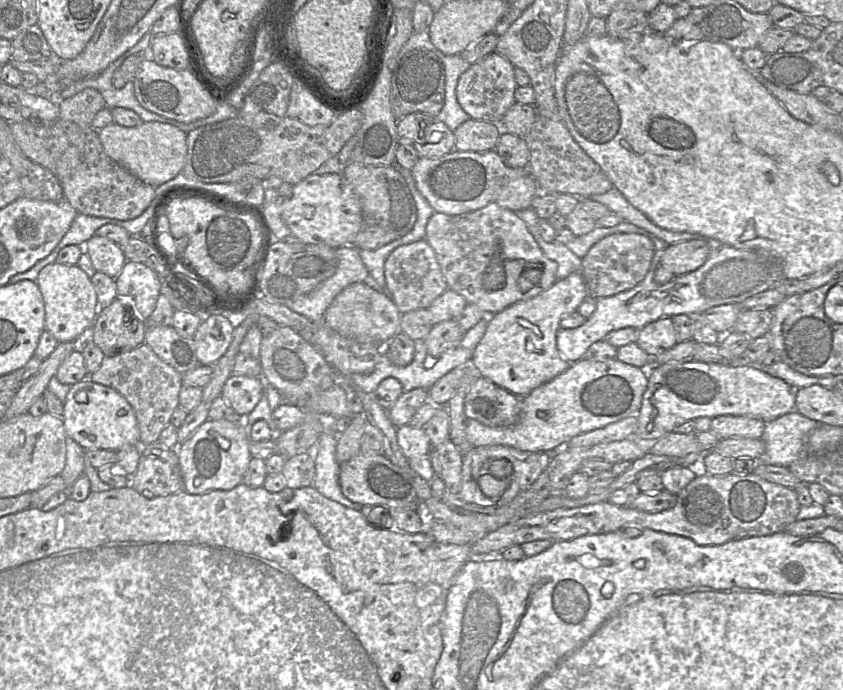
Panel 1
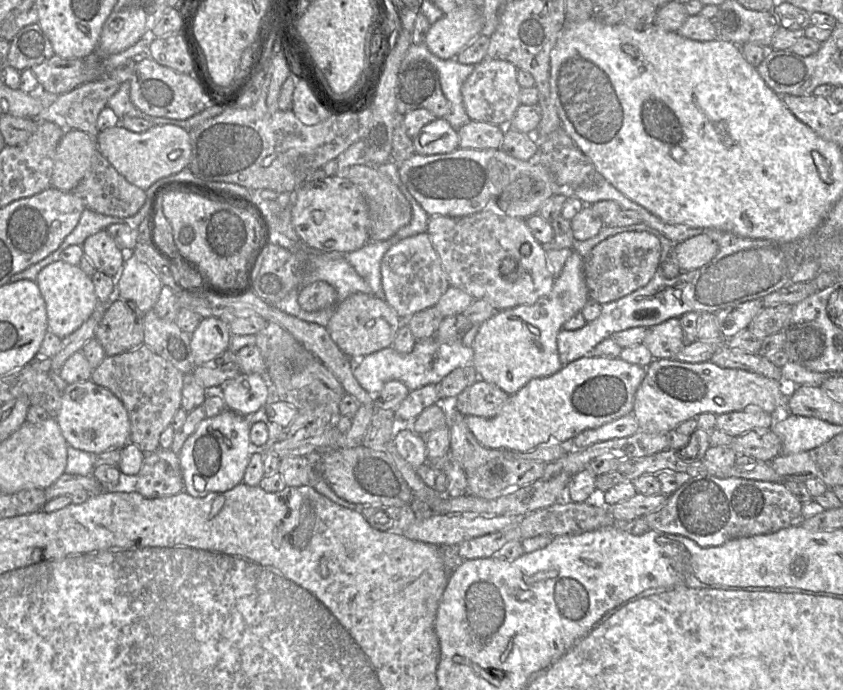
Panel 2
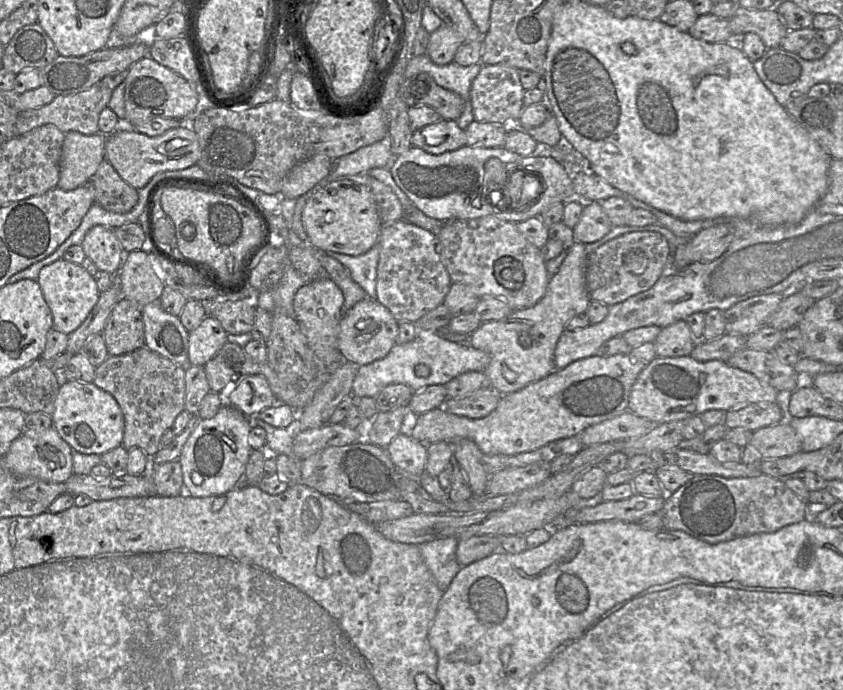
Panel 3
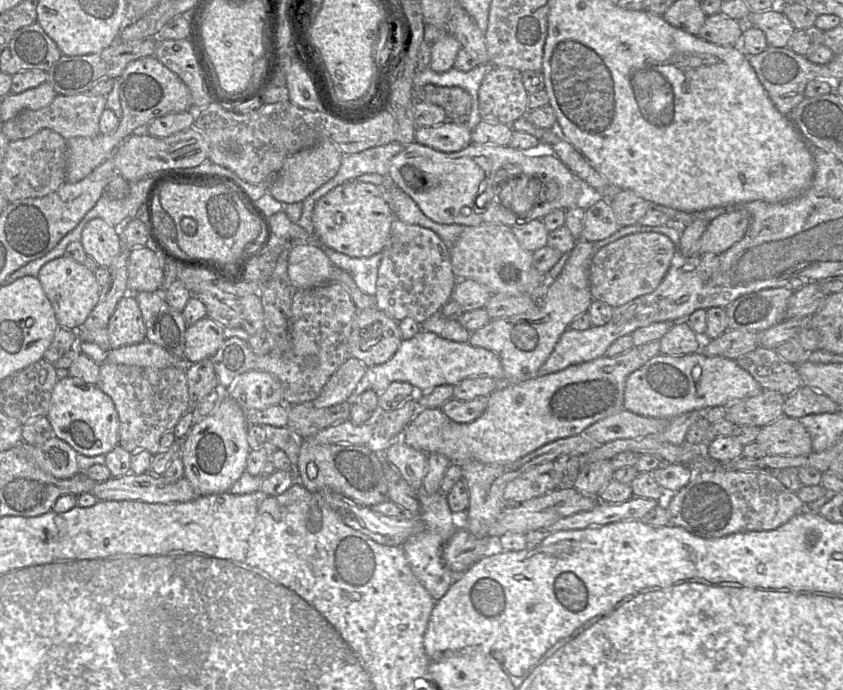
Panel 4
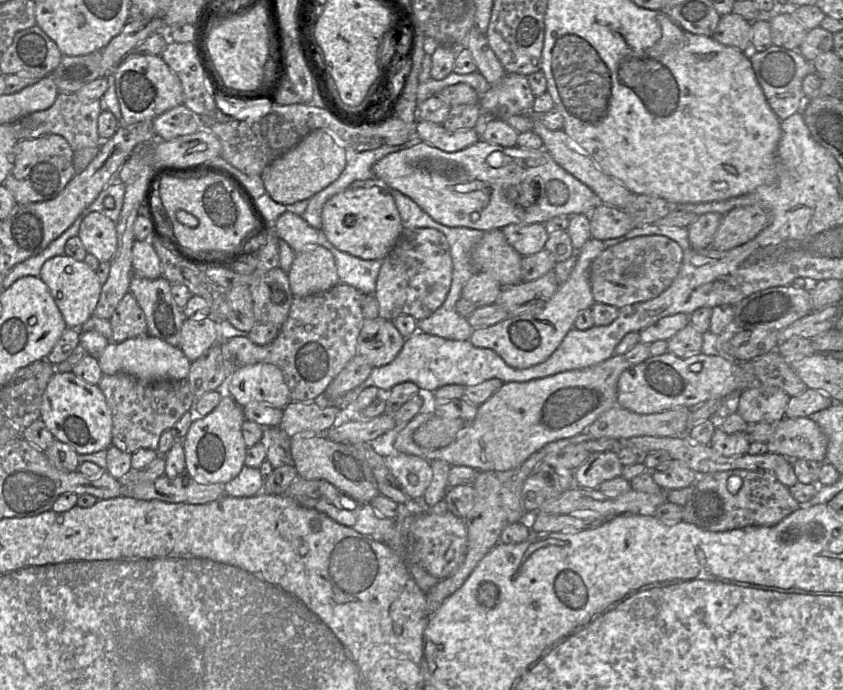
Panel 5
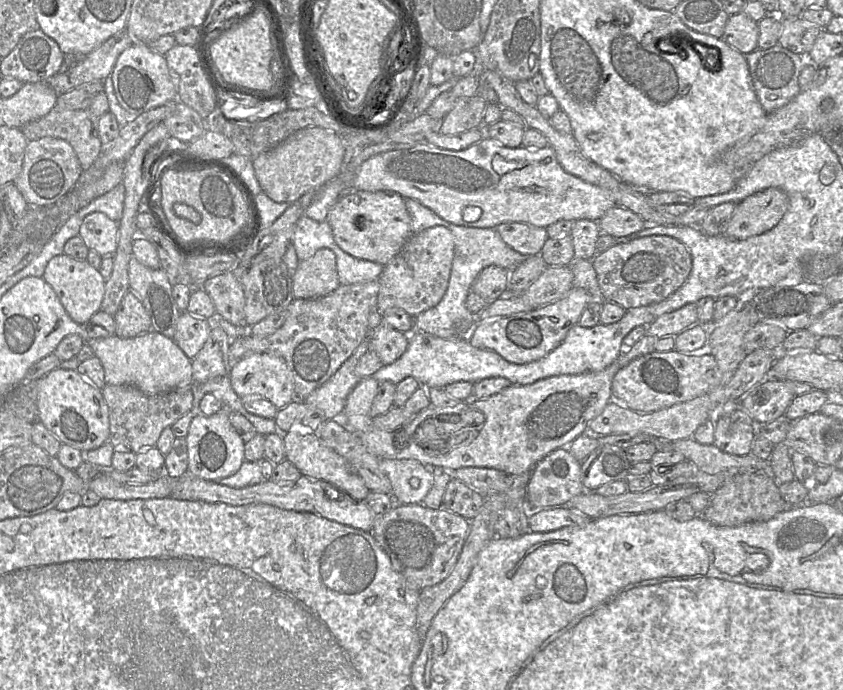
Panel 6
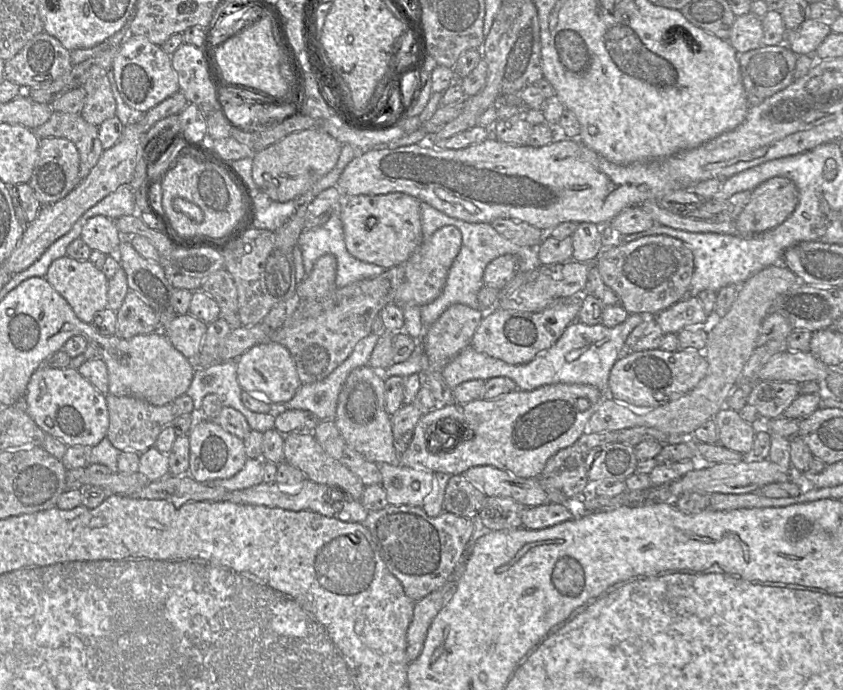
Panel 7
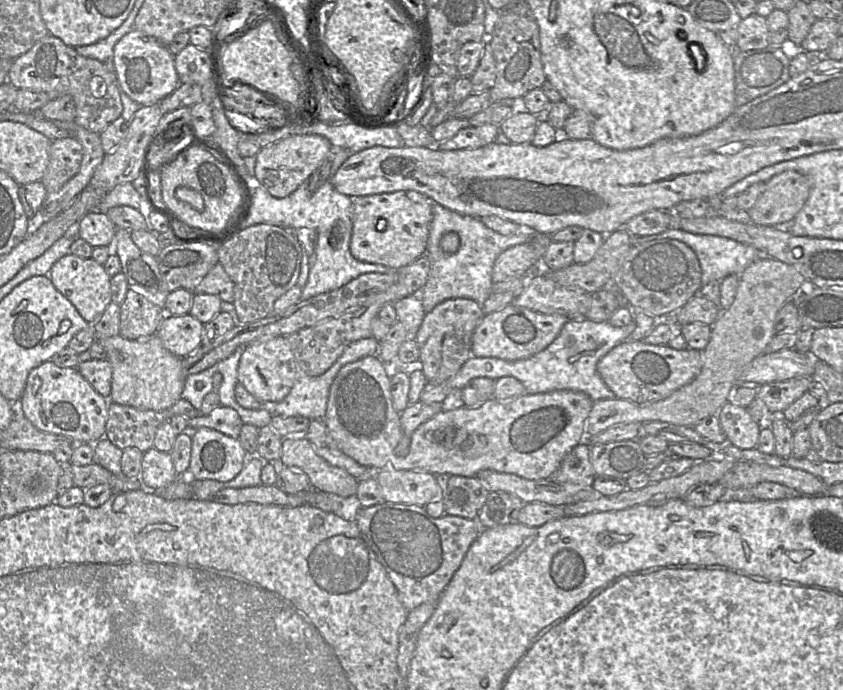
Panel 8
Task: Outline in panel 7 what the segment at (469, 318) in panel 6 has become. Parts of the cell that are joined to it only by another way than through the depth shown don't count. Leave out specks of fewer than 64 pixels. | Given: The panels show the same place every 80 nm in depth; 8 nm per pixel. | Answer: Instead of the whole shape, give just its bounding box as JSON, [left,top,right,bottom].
[420,202,541,328]

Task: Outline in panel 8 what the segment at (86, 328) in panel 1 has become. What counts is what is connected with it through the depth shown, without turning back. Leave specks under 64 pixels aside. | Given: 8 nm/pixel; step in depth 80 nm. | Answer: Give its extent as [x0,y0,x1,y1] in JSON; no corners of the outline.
[49,254,112,324]

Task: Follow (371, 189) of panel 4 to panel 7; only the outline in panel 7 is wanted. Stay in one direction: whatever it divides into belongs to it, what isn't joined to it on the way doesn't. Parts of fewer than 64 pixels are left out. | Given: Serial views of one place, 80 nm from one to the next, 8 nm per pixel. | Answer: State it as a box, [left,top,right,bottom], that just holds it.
[340,192,424,270]

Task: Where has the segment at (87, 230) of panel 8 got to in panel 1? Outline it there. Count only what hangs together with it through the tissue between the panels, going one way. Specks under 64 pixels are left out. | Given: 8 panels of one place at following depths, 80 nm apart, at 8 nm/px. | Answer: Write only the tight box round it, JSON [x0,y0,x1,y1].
[84,236,126,279]

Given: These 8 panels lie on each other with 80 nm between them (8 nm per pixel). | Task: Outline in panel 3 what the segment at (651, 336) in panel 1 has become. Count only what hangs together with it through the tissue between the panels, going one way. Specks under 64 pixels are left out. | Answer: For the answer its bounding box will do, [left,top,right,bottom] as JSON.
[653,320,697,357]

